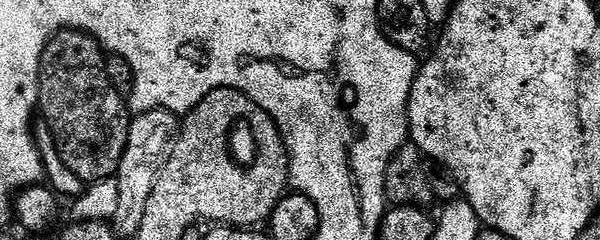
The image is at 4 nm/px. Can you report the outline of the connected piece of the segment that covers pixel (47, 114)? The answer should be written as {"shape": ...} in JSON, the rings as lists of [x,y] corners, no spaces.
{"shape":[[[64,30],[57,33],[45,46],[39,63],[39,106],[41,120],[47,123],[51,136],[55,139],[54,151],[85,182],[98,182],[112,179],[121,166],[125,146],[129,142],[129,130],[133,113],[128,101],[115,89],[111,76],[107,73],[105,49],[98,40],[86,32]]]}

